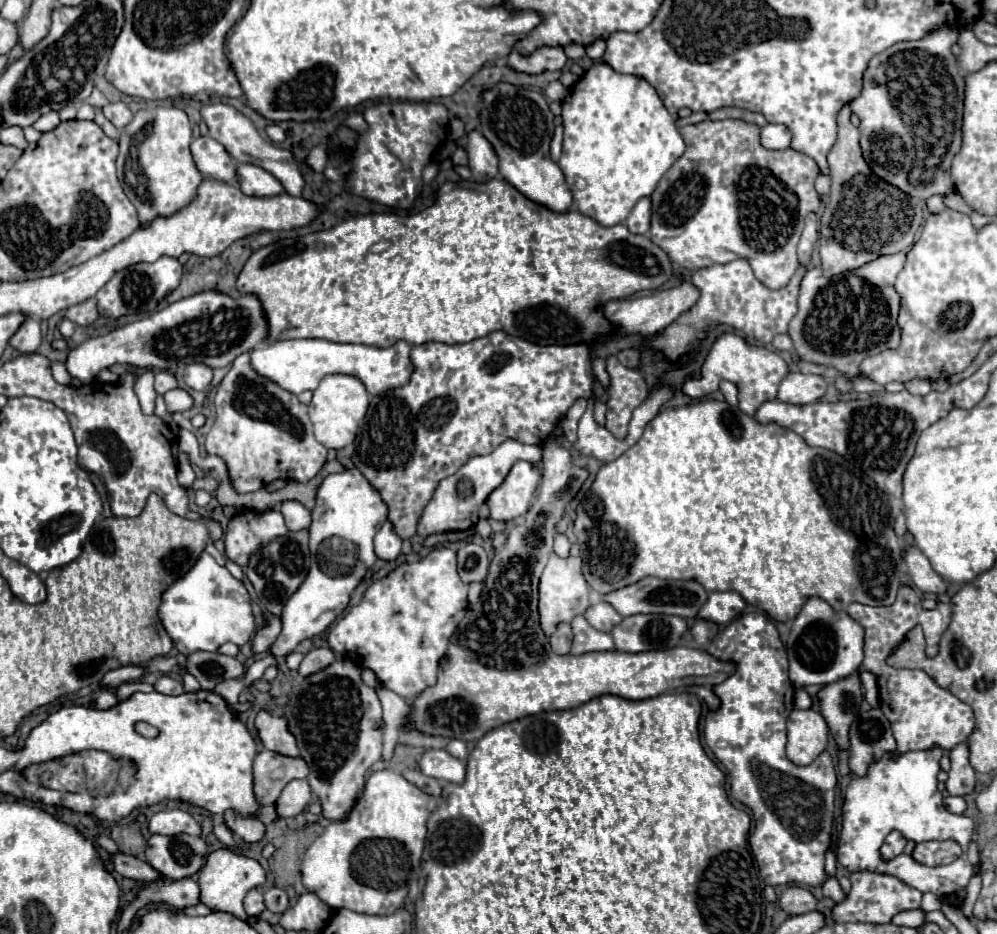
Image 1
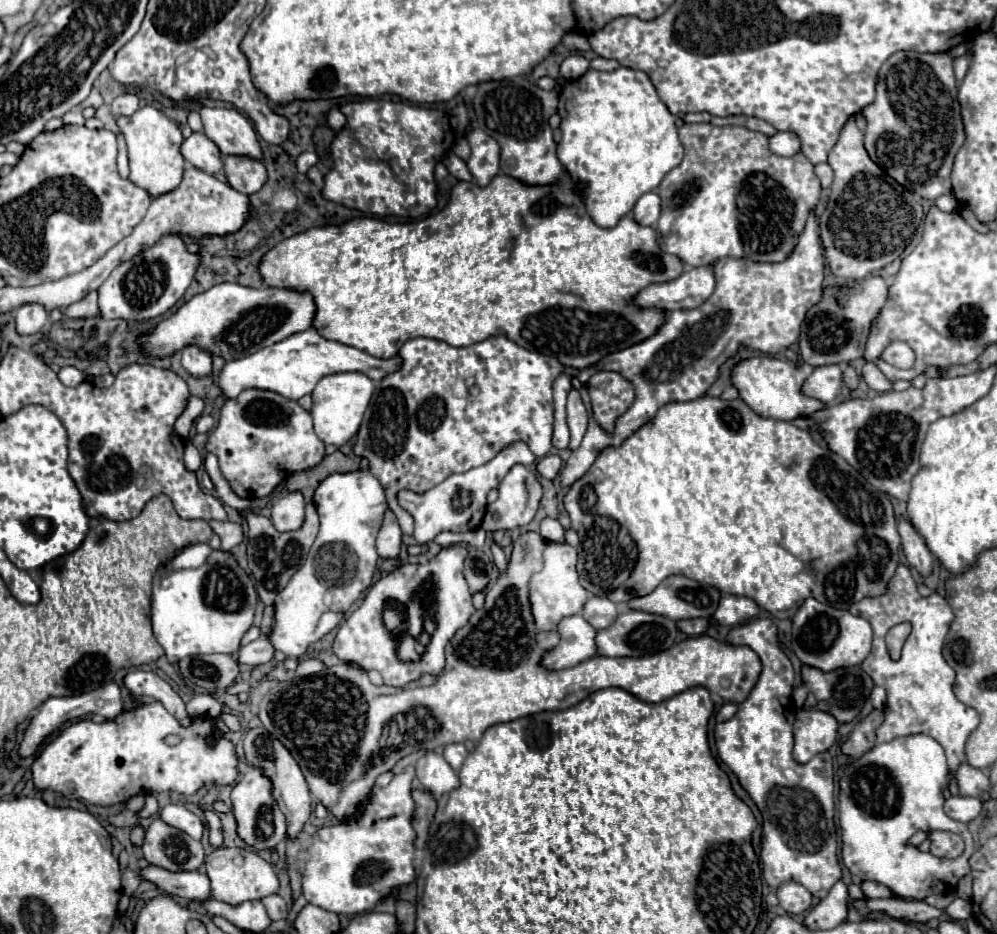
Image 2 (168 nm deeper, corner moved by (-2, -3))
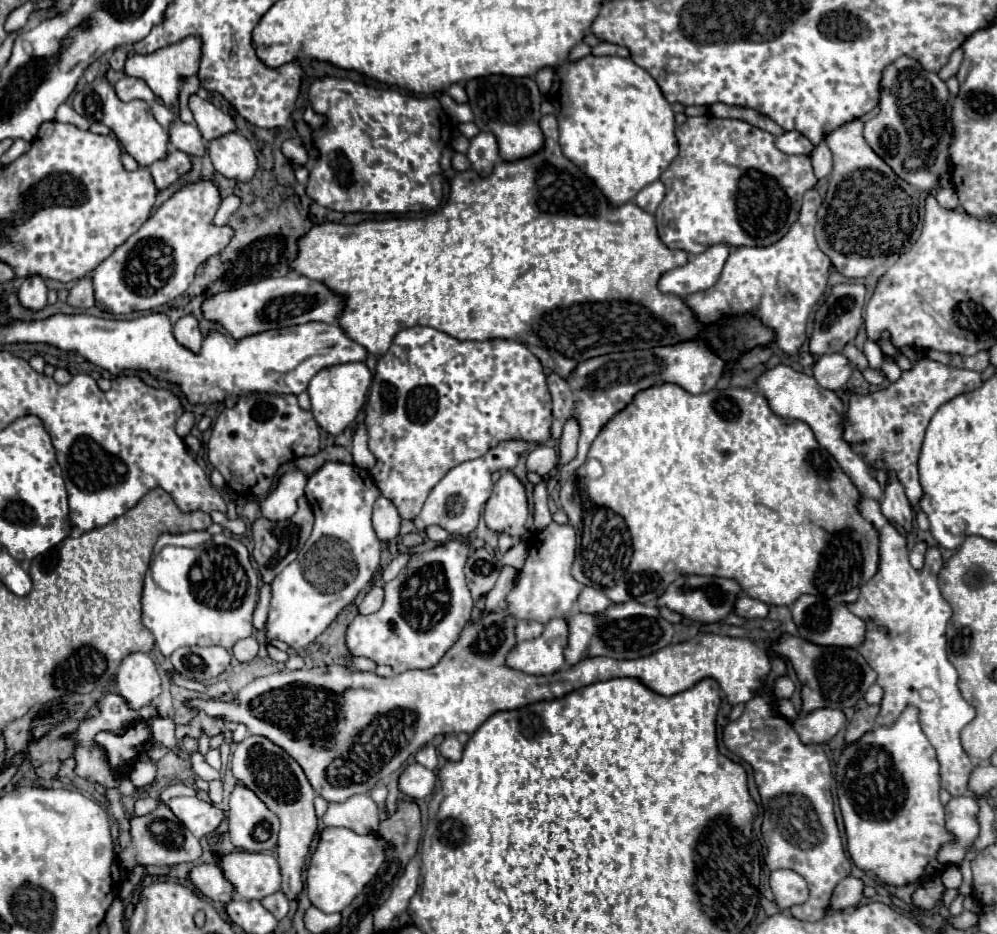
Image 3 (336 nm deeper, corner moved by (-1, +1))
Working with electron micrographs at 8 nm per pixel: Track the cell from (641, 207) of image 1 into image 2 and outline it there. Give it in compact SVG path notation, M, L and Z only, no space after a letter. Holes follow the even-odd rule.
M646 192L640 196L632 210L632 216L642 226L654 226L660 216L660 196L656 192Z

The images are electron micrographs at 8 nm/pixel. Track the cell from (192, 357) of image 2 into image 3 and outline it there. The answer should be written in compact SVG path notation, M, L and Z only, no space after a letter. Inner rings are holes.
M185 316L181 318L175 326L173 326L173 336L175 340L189 348L191 352L199 352L201 350L201 342L203 342L203 336L199 332L199 326L197 326L197 320L193 316Z

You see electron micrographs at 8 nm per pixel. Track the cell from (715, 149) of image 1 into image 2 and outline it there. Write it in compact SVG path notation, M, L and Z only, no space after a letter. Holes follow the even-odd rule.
M684 124L680 130L680 142L684 146L684 160L680 162L680 166L676 166L674 170L670 170L664 180L658 186L658 194L662 196L662 214L656 222L656 232L658 232L658 244L664 252L678 256L684 264L690 266L706 266L706 264L714 264L720 258L726 256L734 256L734 258L750 258L750 260L758 260L758 262L782 262L786 256L790 256L790 252L794 250L794 244L798 240L798 234L802 232L808 212L816 208L816 202L820 198L820 180L814 174L814 166L812 162L798 152L796 156L790 158L782 158L776 156L768 150L768 138L760 132L752 132L748 128L742 126L714 126L714 124Z

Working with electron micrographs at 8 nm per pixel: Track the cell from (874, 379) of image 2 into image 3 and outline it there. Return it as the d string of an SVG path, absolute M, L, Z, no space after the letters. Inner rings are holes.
M867 340L863 352L865 352L867 360L869 360L869 368L873 368L873 370L881 370L883 368L883 352L875 342Z

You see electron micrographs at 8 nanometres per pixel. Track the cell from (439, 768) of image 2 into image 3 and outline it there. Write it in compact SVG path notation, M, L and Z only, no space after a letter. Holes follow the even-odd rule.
M417 762L409 764L403 774L399 776L399 788L411 798L411 800L419 800L427 794L433 792L437 782L437 774Z

